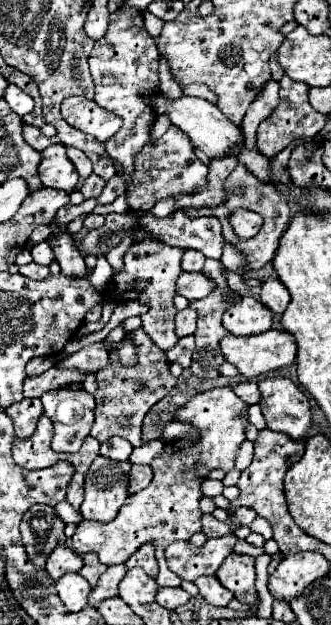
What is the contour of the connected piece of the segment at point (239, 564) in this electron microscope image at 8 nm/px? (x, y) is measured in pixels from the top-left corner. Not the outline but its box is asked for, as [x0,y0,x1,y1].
[217,553,257,603]

